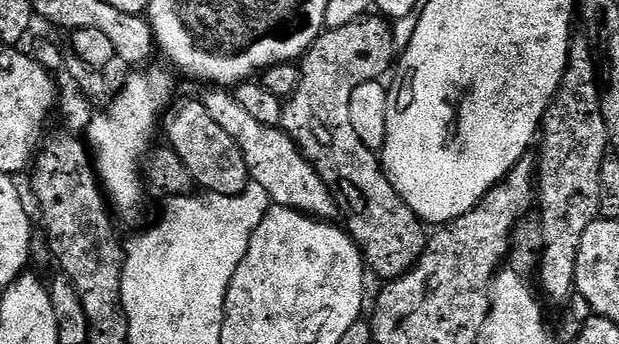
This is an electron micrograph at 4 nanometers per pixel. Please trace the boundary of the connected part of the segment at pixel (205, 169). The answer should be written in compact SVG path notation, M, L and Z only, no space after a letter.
M200 100L183 102L166 121L164 118L163 133L164 129L168 147L183 161L183 167L187 167L204 192L239 195L251 183L243 151L239 151L235 139L207 115L207 107Z

